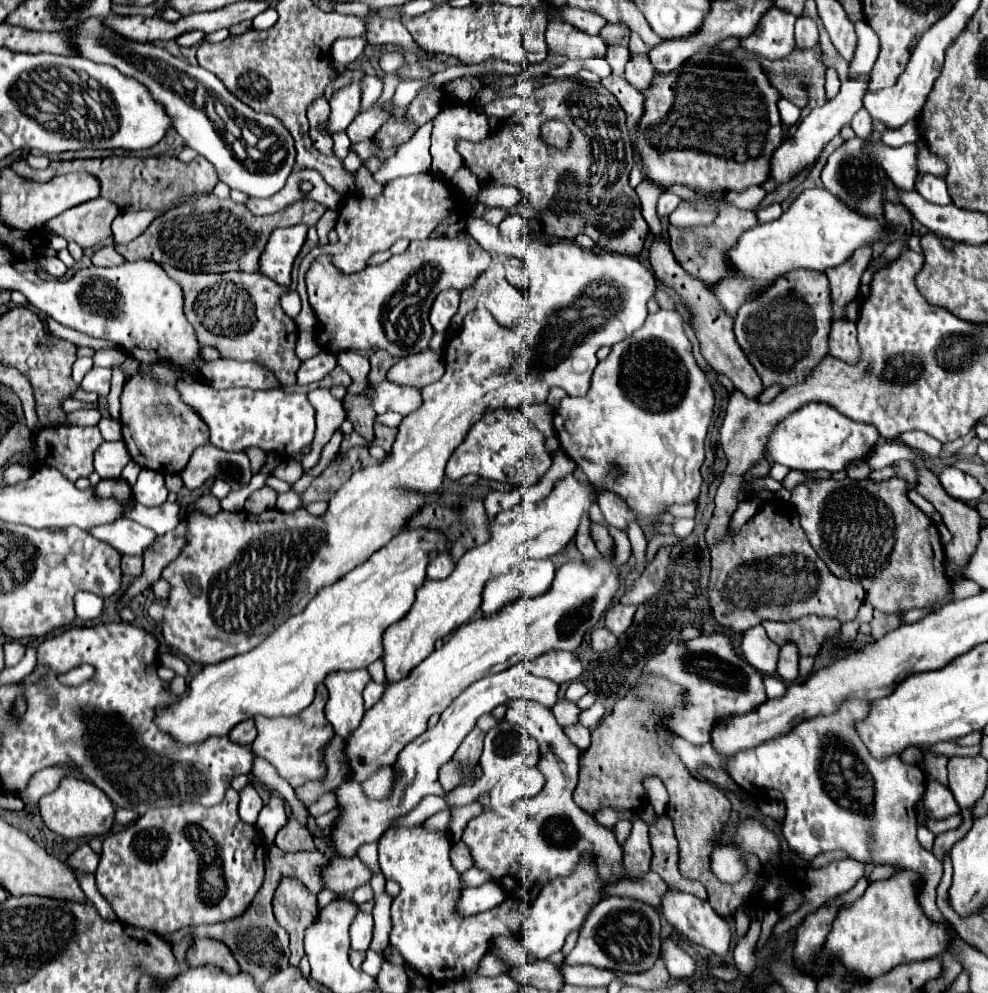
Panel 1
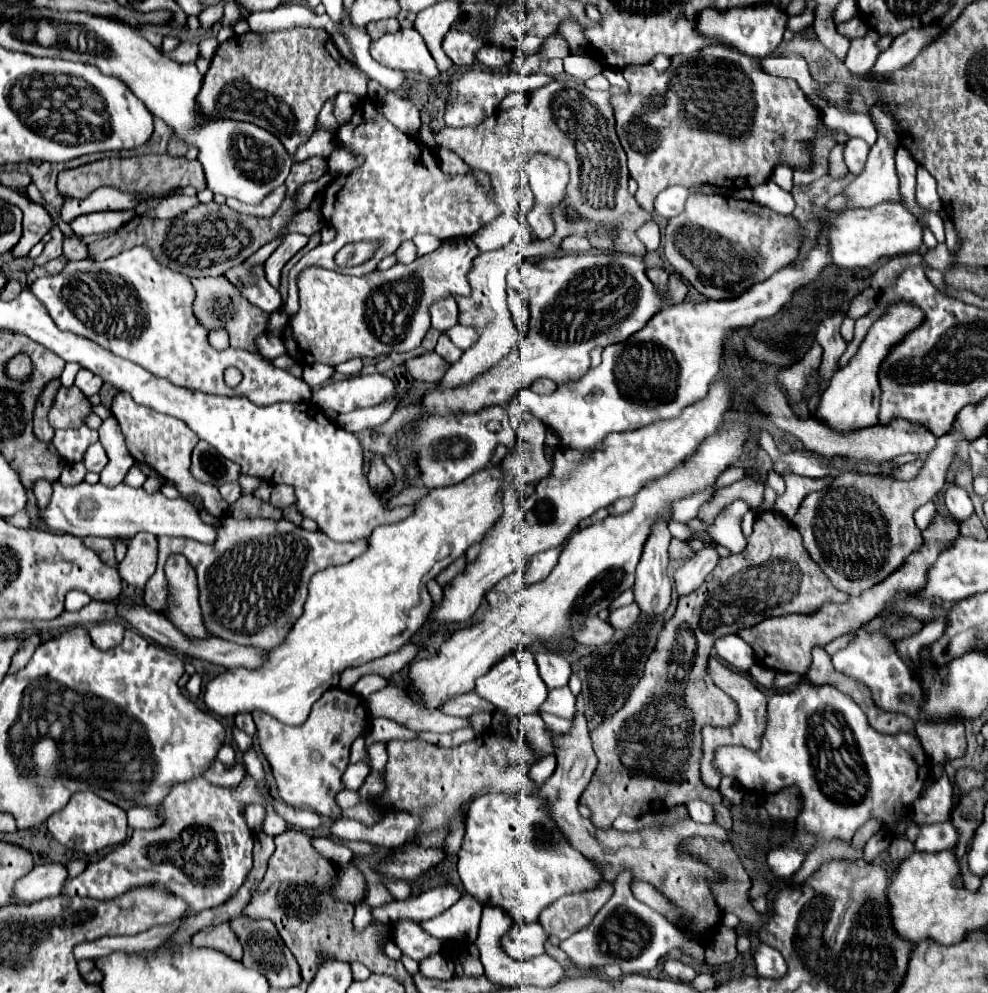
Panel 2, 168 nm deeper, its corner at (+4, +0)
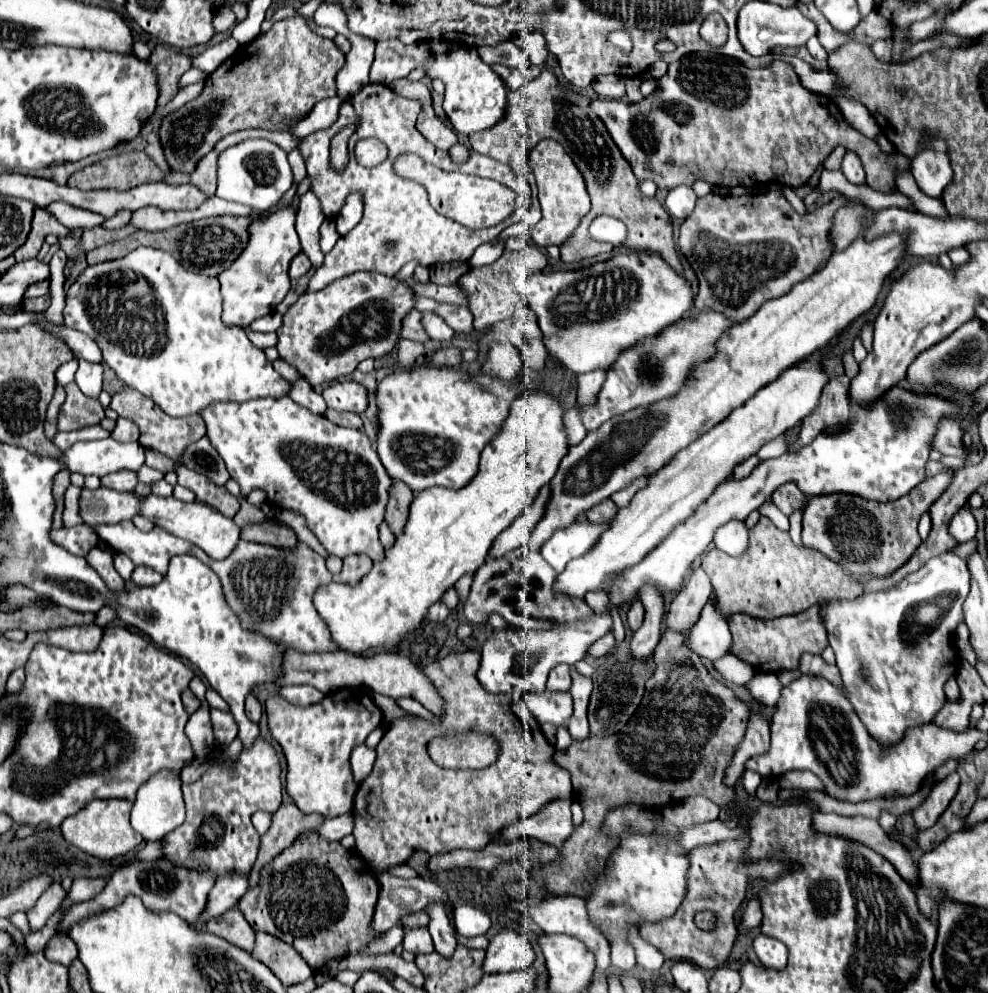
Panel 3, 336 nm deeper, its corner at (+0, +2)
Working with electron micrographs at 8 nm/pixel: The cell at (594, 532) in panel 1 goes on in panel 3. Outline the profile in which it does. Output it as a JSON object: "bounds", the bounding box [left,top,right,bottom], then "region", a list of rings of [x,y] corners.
{"bounds":[586,499,618,521],"region":[[[608,499],[608,501],[602,501],[600,505],[594,505],[592,509],[588,509],[586,517],[588,517],[588,521],[608,521],[616,513],[618,513],[618,507],[614,505],[612,499]]]}

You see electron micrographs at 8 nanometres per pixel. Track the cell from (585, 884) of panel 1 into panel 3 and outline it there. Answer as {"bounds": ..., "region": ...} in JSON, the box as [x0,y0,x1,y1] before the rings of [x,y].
{"bounds":[482,931,534,973],"region":[[[502,931],[490,939],[486,959],[482,963],[484,973],[508,973],[528,969],[534,961],[534,949],[526,935],[516,931]]]}

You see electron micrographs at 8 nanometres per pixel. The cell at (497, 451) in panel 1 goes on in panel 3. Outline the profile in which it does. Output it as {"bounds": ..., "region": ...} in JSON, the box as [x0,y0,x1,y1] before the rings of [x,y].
{"bounds":[376,367,512,493],"region":[[[416,367],[412,371],[406,371],[406,373],[392,373],[392,375],[386,375],[380,385],[376,387],[376,407],[378,407],[378,433],[376,433],[376,451],[378,451],[378,457],[382,461],[382,465],[386,467],[386,471],[390,473],[392,479],[400,479],[404,481],[414,493],[418,491],[424,491],[428,487],[450,487],[450,489],[458,489],[458,487],[464,487],[478,471],[478,459],[480,459],[480,451],[484,449],[484,445],[488,441],[492,441],[492,435],[496,435],[496,429],[500,429],[500,423],[502,419],[508,415],[508,404],[512,405],[512,402],[508,403],[500,397],[496,397],[494,393],[482,389],[468,373],[460,371],[460,369],[452,369],[452,367]]]}

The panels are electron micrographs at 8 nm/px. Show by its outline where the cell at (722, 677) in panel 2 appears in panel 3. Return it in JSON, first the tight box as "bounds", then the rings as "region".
{"bounds":[724,713,770,785],"region":[[[760,713],[750,715],[746,737],[740,743],[740,747],[732,759],[732,765],[728,767],[728,777],[724,779],[726,785],[734,785],[740,779],[740,775],[744,773],[744,763],[748,761],[748,757],[760,755],[760,753],[764,753],[764,749],[768,749],[768,737],[770,737],[768,721]]]}

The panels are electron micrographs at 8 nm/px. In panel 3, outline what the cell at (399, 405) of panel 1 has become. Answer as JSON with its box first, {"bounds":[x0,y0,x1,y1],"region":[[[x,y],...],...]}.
{"bounds":[322,381,366,413],"region":[[[334,381],[322,391],[328,409],[362,413],[366,409],[366,389],[354,381]]]}

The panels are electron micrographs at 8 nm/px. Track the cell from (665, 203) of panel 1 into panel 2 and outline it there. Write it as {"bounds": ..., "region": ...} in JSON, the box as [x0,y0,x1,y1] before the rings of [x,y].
{"bounds":[654,185,688,219],"region":[[[672,185],[672,187],[664,189],[664,191],[656,197],[656,203],[654,203],[656,215],[666,217],[666,219],[678,215],[678,213],[684,209],[686,197],[688,197],[688,189],[680,187],[680,185]]]}

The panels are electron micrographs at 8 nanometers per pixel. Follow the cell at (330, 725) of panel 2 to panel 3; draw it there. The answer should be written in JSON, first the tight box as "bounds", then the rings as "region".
{"bounds":[266,687,382,817],"region":[[[356,687],[338,689],[324,701],[308,707],[292,705],[284,697],[266,701],[268,727],[272,737],[282,745],[288,775],[286,789],[302,813],[320,813],[322,817],[338,817],[352,813],[358,783],[352,777],[350,751],[382,723],[382,713],[376,709],[370,693]]]}

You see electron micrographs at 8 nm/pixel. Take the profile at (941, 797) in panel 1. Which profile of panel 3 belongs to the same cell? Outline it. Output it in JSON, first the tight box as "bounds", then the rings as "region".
{"bounds":[910,773,960,831],"region":[[[952,773],[944,781],[936,783],[930,789],[928,797],[910,813],[912,819],[914,819],[914,823],[916,823],[916,827],[920,831],[930,829],[938,821],[938,817],[946,811],[946,807],[950,805],[950,801],[954,799],[954,795],[958,791],[958,783],[960,783],[958,773]]]}

